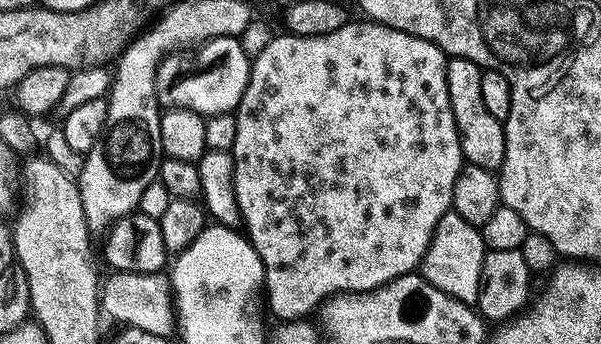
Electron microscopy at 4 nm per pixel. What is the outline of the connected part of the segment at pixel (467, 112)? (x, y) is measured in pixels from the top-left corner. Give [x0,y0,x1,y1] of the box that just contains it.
[446,57,506,170]

